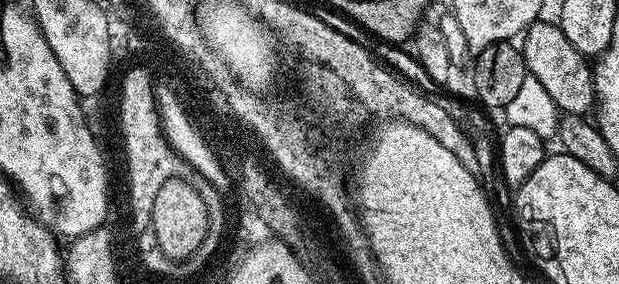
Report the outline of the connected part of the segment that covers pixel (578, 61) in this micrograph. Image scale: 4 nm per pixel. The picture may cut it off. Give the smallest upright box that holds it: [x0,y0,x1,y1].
[520,20,595,116]

